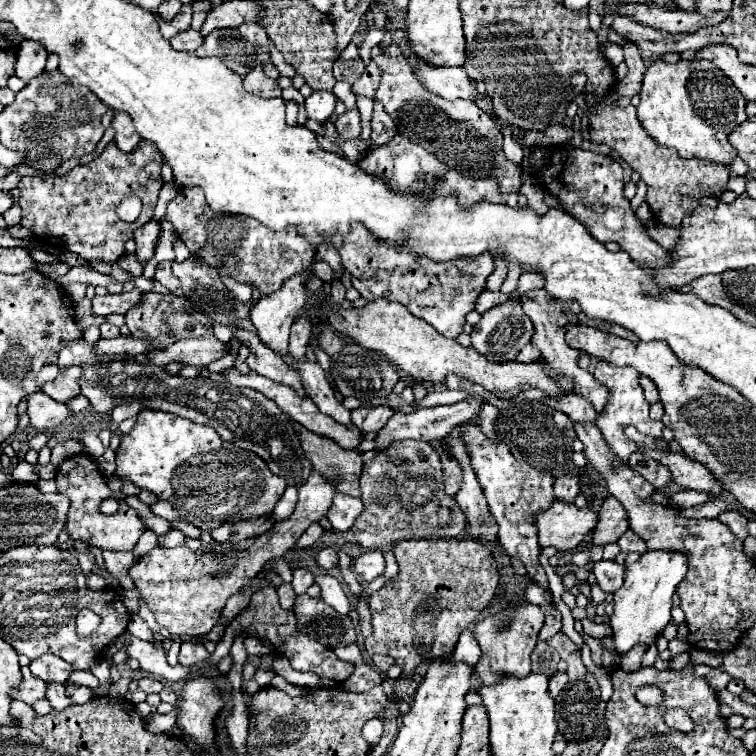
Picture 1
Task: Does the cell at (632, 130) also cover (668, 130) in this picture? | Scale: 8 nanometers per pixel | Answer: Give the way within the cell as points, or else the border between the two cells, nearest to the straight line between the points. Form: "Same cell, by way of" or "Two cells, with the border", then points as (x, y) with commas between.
Two cells, with the border (636, 108), (638, 120), (640, 120), (642, 126), (658, 144), (674, 148), (680, 156), (701, 158), (717, 162), (728, 168)

